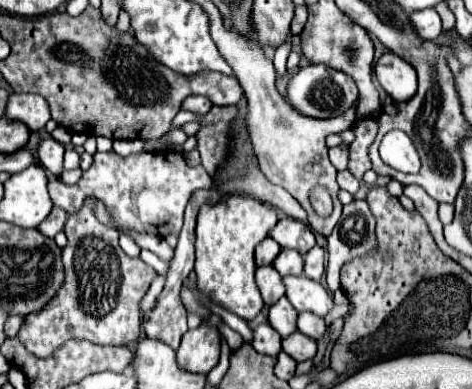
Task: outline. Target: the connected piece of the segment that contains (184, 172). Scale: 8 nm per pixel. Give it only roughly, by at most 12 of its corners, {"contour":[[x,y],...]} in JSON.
{"contour":[[179,151],[95,153],[77,185],[49,181],[67,215],[87,197],[139,233],[179,233],[213,179]]}

